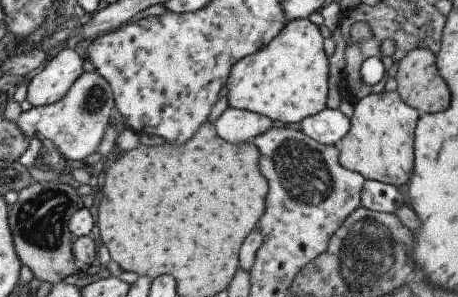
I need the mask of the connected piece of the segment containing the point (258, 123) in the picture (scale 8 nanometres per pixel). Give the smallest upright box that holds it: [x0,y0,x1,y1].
[213,106,273,144]

